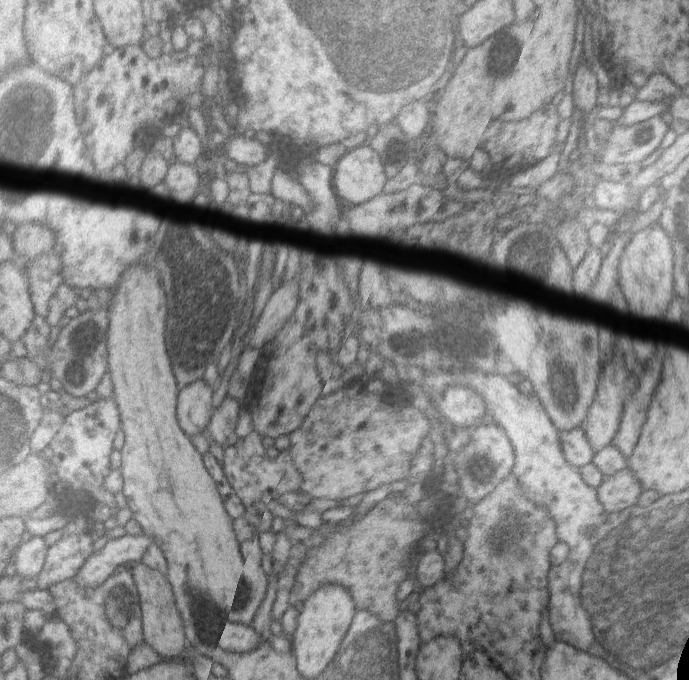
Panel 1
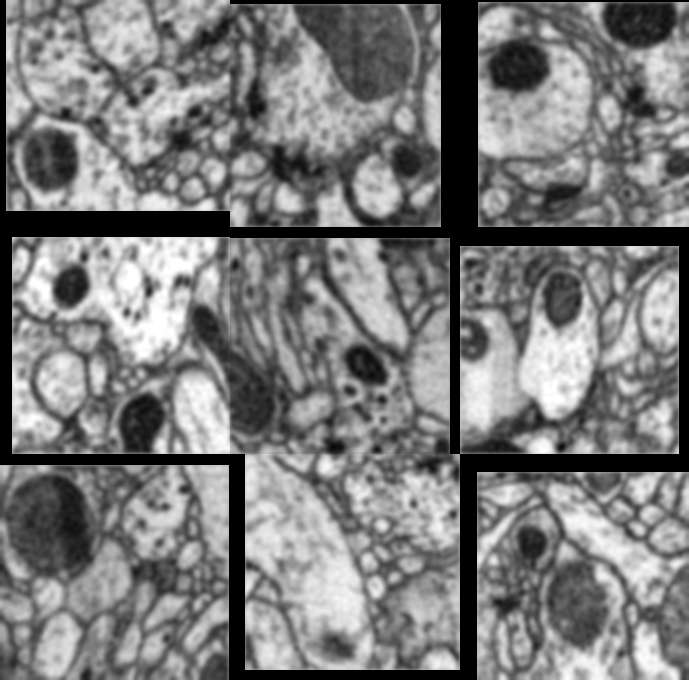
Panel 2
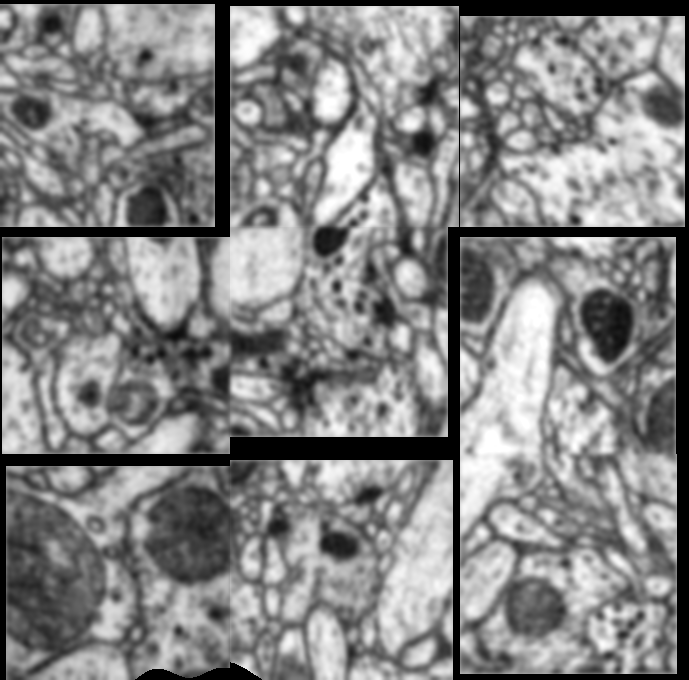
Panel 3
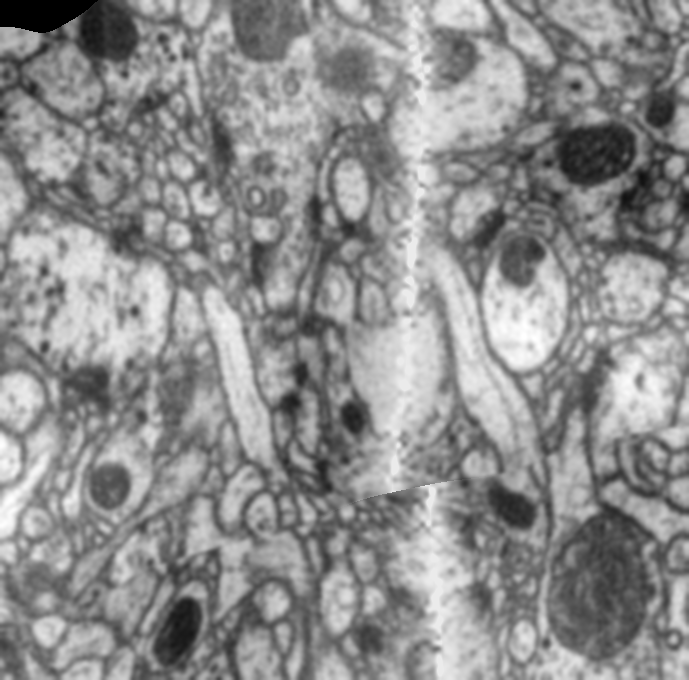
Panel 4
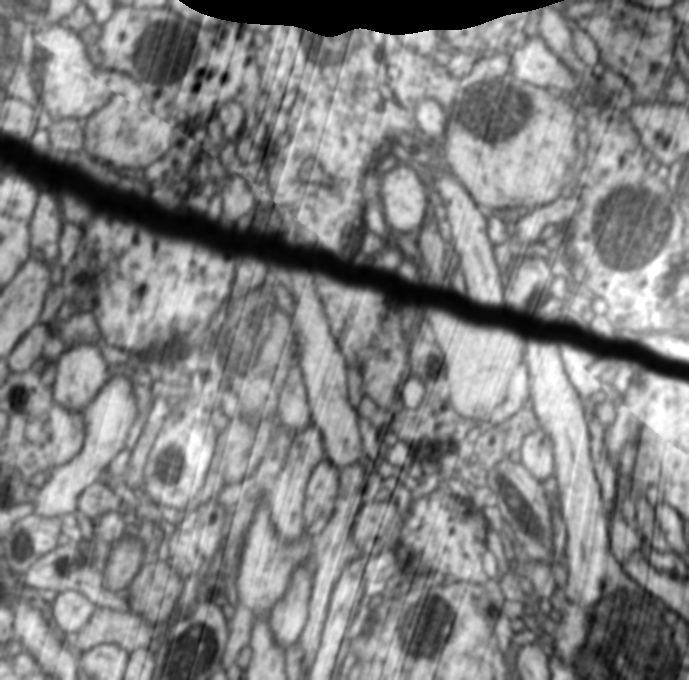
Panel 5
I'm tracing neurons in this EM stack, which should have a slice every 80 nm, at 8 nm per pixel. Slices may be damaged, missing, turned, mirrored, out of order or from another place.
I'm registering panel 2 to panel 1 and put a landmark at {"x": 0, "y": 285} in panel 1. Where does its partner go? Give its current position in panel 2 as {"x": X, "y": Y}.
{"x": 54, "y": 373}

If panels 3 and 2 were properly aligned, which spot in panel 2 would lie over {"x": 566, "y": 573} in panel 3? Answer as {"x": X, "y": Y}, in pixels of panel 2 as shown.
{"x": 193, "y": 663}

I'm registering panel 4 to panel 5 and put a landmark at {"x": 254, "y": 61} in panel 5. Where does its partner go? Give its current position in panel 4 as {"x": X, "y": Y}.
{"x": 194, "y": 55}

